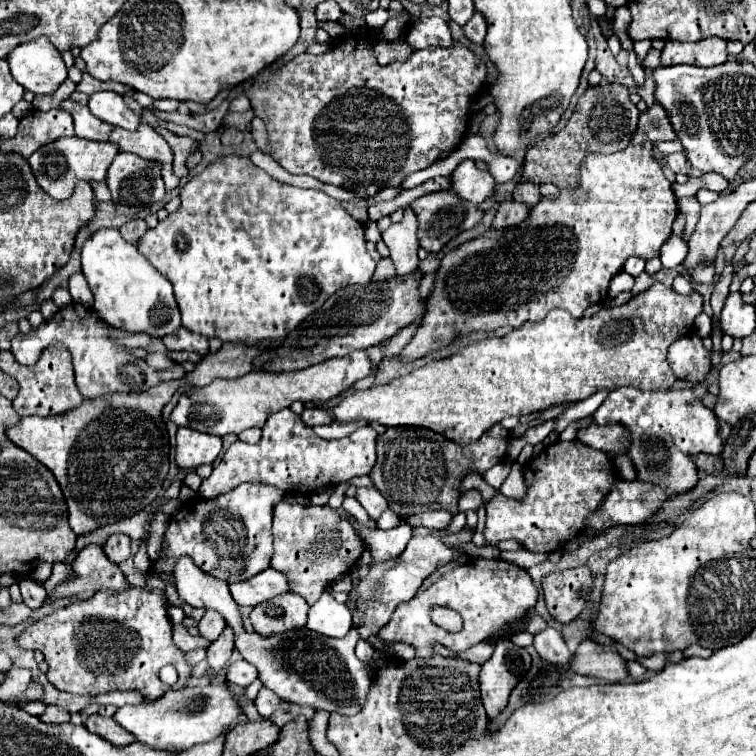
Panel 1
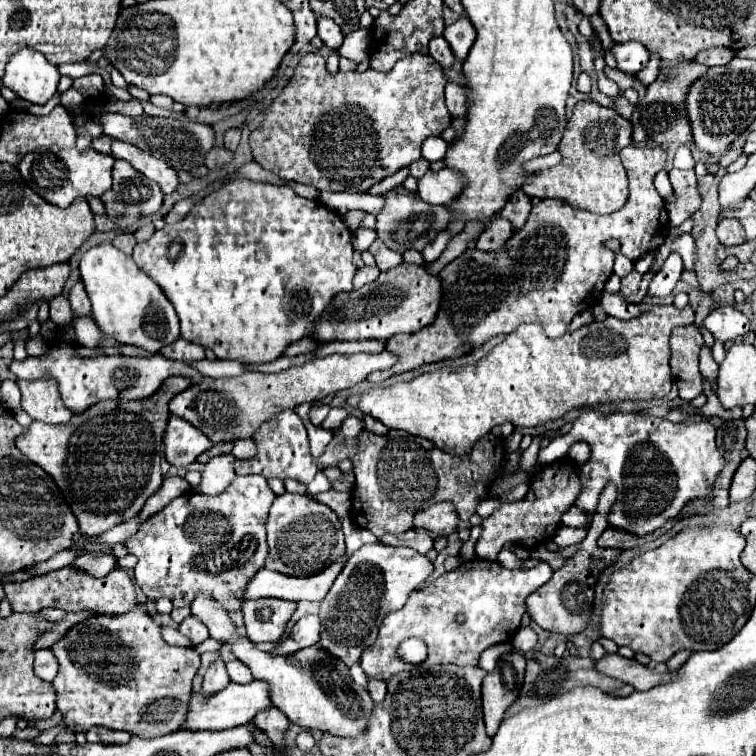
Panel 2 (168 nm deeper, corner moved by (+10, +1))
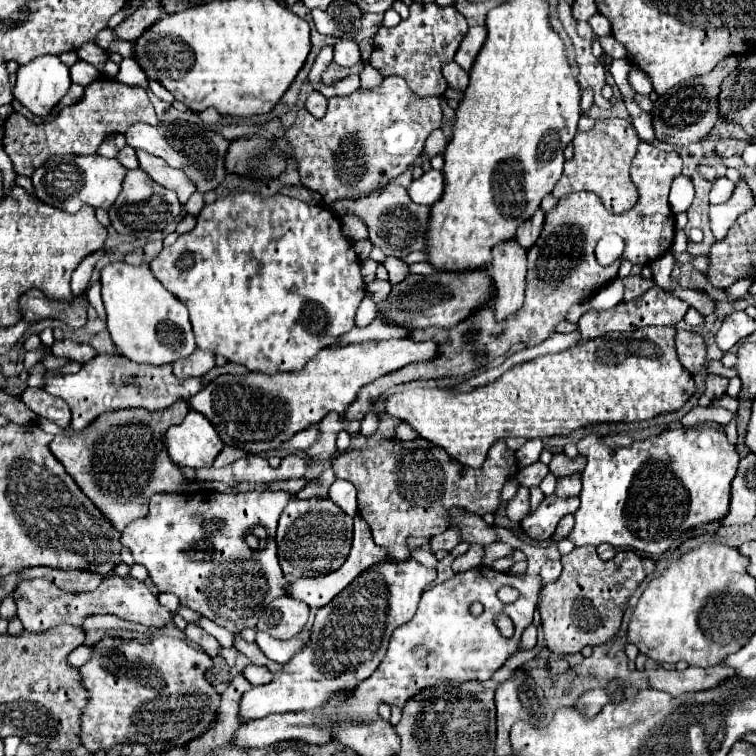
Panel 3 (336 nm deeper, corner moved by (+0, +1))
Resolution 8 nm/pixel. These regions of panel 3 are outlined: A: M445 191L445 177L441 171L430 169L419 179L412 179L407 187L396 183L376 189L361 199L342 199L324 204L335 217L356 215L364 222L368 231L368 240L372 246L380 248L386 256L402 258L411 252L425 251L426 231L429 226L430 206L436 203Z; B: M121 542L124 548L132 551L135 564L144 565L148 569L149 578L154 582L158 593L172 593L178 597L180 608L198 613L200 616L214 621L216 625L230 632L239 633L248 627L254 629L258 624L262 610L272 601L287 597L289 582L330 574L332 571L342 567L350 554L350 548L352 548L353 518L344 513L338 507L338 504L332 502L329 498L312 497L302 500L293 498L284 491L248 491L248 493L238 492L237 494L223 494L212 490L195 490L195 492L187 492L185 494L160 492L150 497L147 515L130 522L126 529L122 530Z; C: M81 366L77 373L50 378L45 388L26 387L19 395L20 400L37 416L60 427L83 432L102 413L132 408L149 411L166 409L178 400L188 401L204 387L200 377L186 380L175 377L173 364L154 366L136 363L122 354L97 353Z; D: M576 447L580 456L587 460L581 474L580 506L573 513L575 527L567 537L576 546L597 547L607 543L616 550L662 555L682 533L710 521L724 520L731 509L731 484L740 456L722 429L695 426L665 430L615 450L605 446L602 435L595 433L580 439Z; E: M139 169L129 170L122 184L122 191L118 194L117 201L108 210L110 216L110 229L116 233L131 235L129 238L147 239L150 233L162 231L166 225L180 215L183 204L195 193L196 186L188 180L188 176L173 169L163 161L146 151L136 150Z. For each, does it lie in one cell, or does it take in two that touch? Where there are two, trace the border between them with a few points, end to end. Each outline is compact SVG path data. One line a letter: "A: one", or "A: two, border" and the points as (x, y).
A: two, border (406, 187), (407, 193), (415, 202), (429, 206)
B: two, border (292, 497), (279, 514), (275, 534), (279, 567), (283, 577), (288, 582)
C: two, border (45, 388), (47, 392), (60, 397), (69, 408), (69, 426)
D: one
E: two, border (139, 169), (141, 168), (155, 182), (170, 188), (182, 204)

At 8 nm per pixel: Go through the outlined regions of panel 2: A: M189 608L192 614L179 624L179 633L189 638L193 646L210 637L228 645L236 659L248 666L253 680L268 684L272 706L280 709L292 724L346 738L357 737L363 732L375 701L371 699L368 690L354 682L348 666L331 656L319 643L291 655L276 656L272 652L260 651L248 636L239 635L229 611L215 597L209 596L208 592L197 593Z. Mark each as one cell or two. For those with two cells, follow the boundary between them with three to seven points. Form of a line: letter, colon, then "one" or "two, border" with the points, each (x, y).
A: two, border (191, 616), (195, 616), (207, 628), (210, 636)

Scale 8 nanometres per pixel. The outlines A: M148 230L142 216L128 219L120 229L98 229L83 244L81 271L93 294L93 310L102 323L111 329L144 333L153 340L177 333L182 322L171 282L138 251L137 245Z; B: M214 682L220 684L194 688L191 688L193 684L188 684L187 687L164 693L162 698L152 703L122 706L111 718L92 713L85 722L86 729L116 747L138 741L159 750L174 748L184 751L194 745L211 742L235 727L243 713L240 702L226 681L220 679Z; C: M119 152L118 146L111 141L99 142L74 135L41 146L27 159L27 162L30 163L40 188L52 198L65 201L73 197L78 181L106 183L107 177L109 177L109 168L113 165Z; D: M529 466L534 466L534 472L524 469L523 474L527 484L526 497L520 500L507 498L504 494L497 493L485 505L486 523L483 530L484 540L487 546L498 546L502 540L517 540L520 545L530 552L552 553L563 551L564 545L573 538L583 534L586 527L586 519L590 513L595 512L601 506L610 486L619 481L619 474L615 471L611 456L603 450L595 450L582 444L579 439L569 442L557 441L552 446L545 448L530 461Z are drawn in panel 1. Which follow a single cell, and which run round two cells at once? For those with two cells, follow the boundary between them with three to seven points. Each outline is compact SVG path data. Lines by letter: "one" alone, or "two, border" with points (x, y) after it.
A: two, border (119, 229), (119, 233), (127, 241), (136, 245)
B: two, border (113, 717), (125, 729), (135, 740)
C: one
D: one

